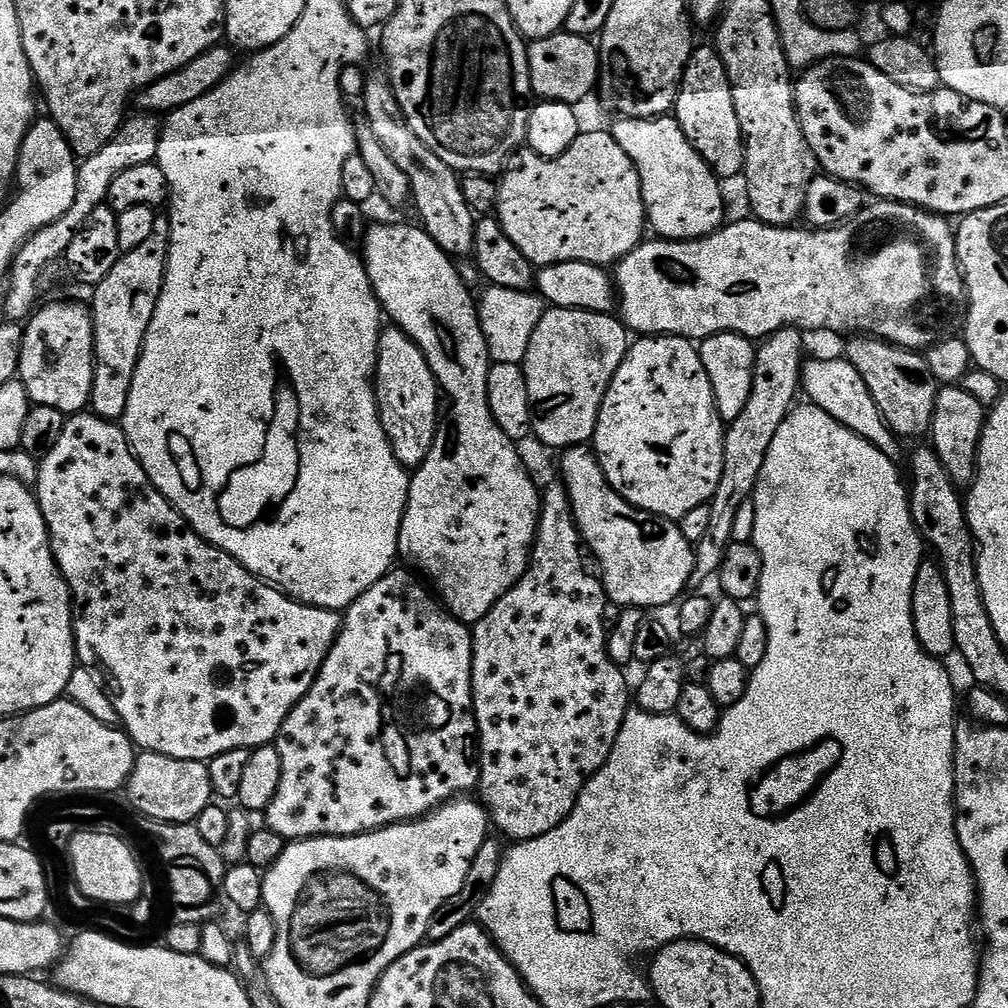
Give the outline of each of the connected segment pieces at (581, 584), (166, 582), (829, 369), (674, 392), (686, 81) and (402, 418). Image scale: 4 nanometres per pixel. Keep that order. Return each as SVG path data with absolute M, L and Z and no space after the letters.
M556 482L542 492L540 521L536 527L536 542L532 546L532 558L524 577L503 596L471 629L472 633L472 708L476 712L476 730L478 733L478 759L480 762L479 795L488 809L491 823L496 824L509 836L509 841L533 840L542 834L550 834L576 808L581 790L588 779L610 758L618 730L630 710L630 684L624 677L625 669L613 662L608 656L608 641L604 627L604 585L595 575L584 569L586 548L580 538L580 531L572 513L572 503L568 500L568 491L563 483Z
M95 414L69 415L64 421L62 438L58 438L58 442L54 442L54 450L47 452L39 461L39 469L40 473L34 485L34 491L36 493L36 501L40 504L44 521L48 527L48 536L52 540L52 552L56 556L56 565L60 568L61 576L68 581L70 600L74 605L72 629L76 635L76 655L81 665L96 666L92 664L101 664L101 666L112 675L112 680L116 683L116 692L114 688L116 713L120 716L120 724L122 725L123 731L127 732L128 738L132 741L133 745L135 745L137 749L146 752L157 752L158 754L169 756L170 758L178 758L179 760L203 760L205 762L212 760L218 754L226 754L226 750L238 750L239 748L251 750L253 748L262 748L271 745L280 732L282 722L286 722L290 710L294 710L294 706L297 702L308 693L310 686L316 681L316 676L320 673L322 662L326 662L326 658L330 654L330 650L334 646L334 642L340 633L342 627L341 613L331 608L315 608L309 604L302 604L299 600L293 600L292 597L287 596L287 594L280 591L279 588L273 588L271 584L264 583L264 581L260 580L252 572L248 572L230 554L226 554L222 549L208 544L197 532L193 532L185 522L184 517L176 511L175 506L150 482L146 470L140 465L140 459L132 453L132 447L128 445L126 434L119 423L104 420L101 416Z
M840 358L840 360L805 359L802 392L816 407L826 410L830 418L834 418L842 426L846 426L851 432L858 434L866 442L870 442L870 446L882 450L886 458L890 458L893 462L899 461L901 441L886 422L886 418L882 418L882 410L878 410L878 402L874 402L874 394L870 394L866 382L862 382L862 374L854 370L849 360L846 358Z
M644 336L629 347L624 355L622 366L614 374L610 386L604 395L604 401L600 407L600 413L596 419L596 432L592 435L590 444L596 453L596 460L602 466L602 470L608 479L608 485L614 489L626 502L630 502L636 508L646 510L655 516L661 516L667 520L679 522L690 510L711 501L714 490L718 490L718 482L722 478L722 462L724 461L724 433L725 421L721 420L716 409L714 390L710 386L710 378L706 374L706 366L702 366L700 349L691 340L685 340L682 336Z
M693 47L692 56L684 68L680 92L676 95L674 109L676 120L682 126L686 138L702 154L702 158L721 178L739 177L744 170L744 135L738 126L738 114L734 110L732 84L728 81L726 66L715 47Z
M388 326L380 334L380 353L376 356L376 374L374 377L376 389L376 408L380 412L382 430L386 430L386 438L394 450L401 466L409 470L420 467L422 461L430 454L434 446L438 416L436 420L436 392L438 385L436 375L430 370L422 350L406 333L395 326Z

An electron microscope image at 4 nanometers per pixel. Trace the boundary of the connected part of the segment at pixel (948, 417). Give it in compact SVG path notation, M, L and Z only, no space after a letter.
M944 386L937 391L930 444L936 449L948 477L957 486L971 485L976 479L976 459L980 453L980 440L984 437L985 419L986 410L982 402L966 394L963 386Z

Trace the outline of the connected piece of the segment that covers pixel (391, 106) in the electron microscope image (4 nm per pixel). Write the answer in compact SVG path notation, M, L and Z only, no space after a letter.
M387 71L367 73L363 104L364 112L368 115L367 127L372 128L378 142L386 146L386 152L390 154L390 158L394 158L394 166L398 166L398 170L402 170L406 178L410 178L411 203L416 204L416 212L421 220L419 223L424 231L428 232L430 238L434 238L434 242L438 242L441 250L449 256L467 257L474 246L477 213L473 212L462 194L462 180L458 173L446 166L446 162L442 162L442 158L438 158L438 154L434 154L434 150L430 150L430 146L426 146L426 142L422 142L422 138L418 138L418 134L410 130L406 118L400 113L398 98L394 98Z

